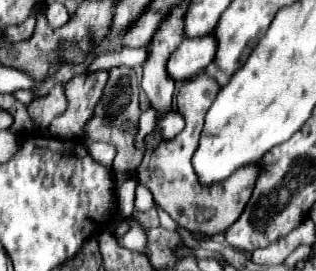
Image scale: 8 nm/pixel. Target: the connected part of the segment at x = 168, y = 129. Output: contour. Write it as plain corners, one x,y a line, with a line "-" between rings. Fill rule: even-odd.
173,109
171,113
167,113
167,117
163,117
163,119
161,119
161,125
159,125
159,129
161,129
161,133
163,133
163,139
175,137
183,127
185,127
183,115
181,115
177,109

